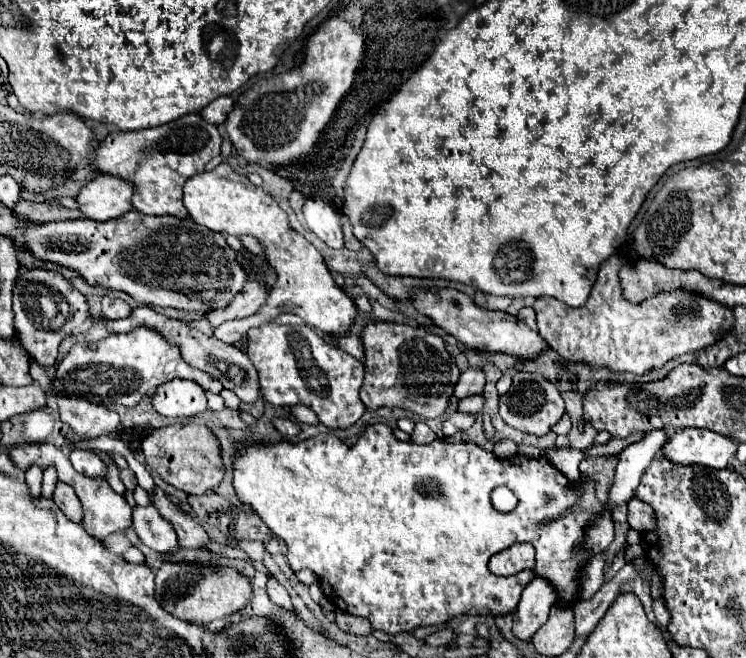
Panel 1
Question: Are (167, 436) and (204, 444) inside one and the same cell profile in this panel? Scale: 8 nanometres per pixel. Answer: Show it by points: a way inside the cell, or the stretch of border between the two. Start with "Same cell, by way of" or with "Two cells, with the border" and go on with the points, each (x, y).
Same cell, by way of (190, 446)

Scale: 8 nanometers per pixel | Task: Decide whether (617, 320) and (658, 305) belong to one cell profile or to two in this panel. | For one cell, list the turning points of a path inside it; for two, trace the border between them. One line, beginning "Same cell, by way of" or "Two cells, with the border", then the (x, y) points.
Same cell, by way of (644, 310)

